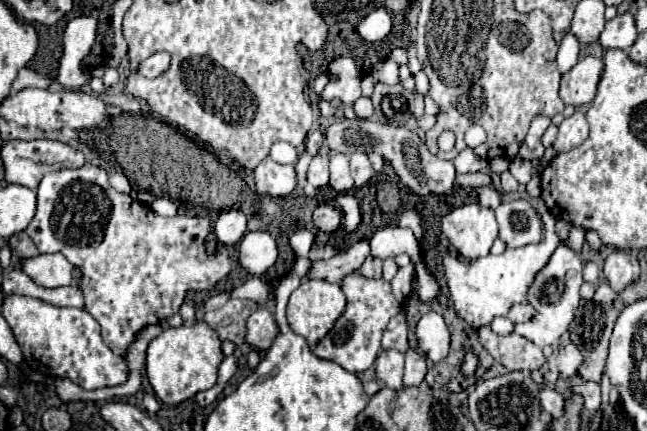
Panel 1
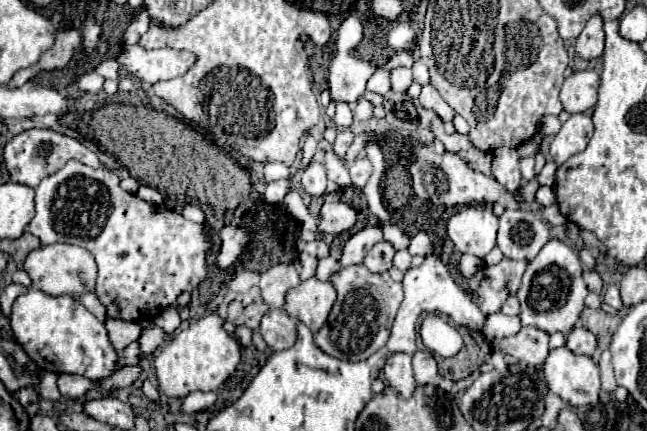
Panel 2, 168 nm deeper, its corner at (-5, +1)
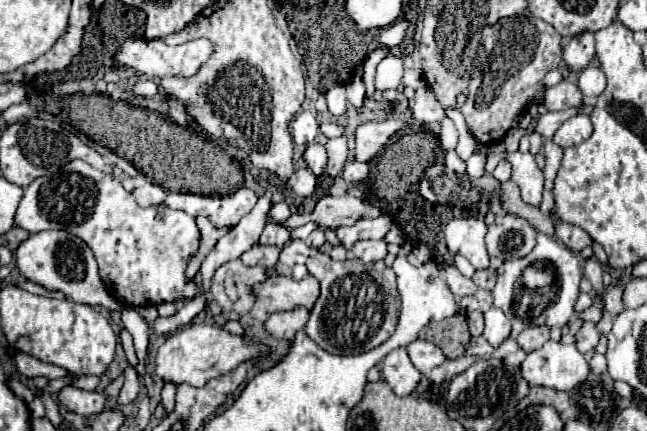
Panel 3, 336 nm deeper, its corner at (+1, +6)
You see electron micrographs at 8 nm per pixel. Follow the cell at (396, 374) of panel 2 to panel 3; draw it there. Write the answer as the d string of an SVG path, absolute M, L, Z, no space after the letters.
M404 347L390 351L382 359L380 371L382 371L384 381L392 387L392 391L398 397L410 395L414 391L414 387L418 385L420 377L422 377L418 373L418 369L412 365L412 361L410 361L410 357L408 357L408 353L406 353Z

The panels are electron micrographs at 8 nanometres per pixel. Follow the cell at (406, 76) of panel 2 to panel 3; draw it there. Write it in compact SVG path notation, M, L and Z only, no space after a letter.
M394 55L384 57L376 69L376 89L380 89L380 91L398 89L398 85L402 83L402 75L404 75L402 59L394 57Z

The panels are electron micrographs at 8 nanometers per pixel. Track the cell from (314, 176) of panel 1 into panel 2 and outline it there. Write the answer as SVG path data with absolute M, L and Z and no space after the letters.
M320 162L310 164L304 172L302 172L302 180L300 180L302 188L306 194L318 198L326 192L326 170Z

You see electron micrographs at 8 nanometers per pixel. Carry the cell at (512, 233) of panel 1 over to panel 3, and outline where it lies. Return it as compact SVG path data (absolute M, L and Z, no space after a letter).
M498 215L486 233L488 253L500 259L518 259L528 255L536 245L536 229L520 215Z

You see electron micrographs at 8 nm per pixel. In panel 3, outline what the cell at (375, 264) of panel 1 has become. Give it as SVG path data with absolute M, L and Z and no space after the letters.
M358 241L358 245L354 245L352 255L364 263L374 263L378 259L386 257L386 241Z

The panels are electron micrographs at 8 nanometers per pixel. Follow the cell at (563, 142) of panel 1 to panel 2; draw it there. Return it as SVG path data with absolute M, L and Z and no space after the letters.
M572 114L560 128L560 132L554 136L550 144L550 156L554 162L560 166L564 164L570 156L582 152L588 146L588 140L592 138L594 124L590 114Z

